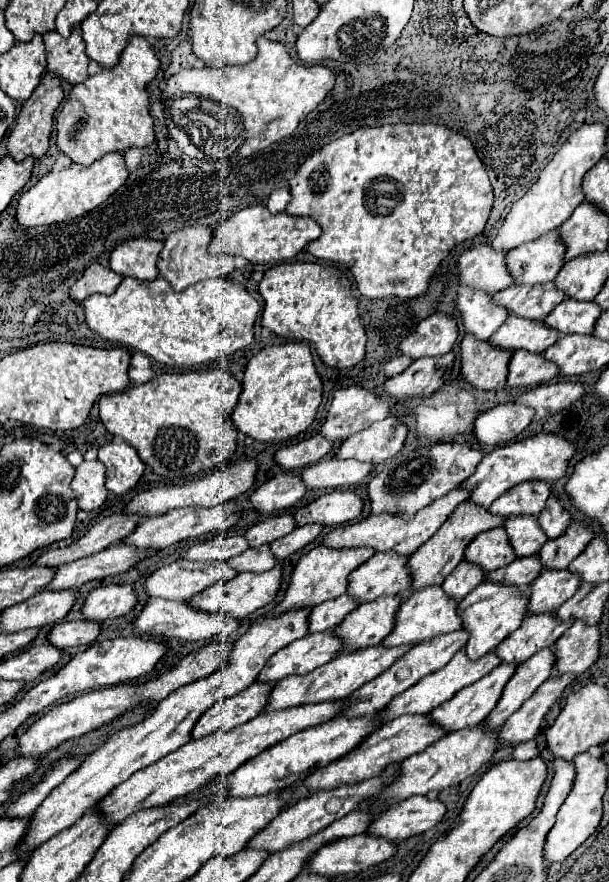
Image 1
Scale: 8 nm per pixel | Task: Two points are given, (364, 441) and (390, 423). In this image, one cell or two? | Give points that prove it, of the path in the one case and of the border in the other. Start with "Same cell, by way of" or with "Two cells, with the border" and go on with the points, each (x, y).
Same cell, by way of (378, 433)

